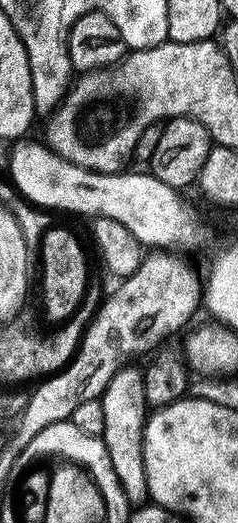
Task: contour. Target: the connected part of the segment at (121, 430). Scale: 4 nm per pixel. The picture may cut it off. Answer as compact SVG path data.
M123 367L112 375L108 387L101 395L104 407L104 431L102 442L106 445L108 459L112 463L112 471L116 471L116 479L124 491L127 502L137 507L147 504L150 492L148 479L144 475L144 457L142 455L142 432L146 429L148 406L144 395L143 370Z

